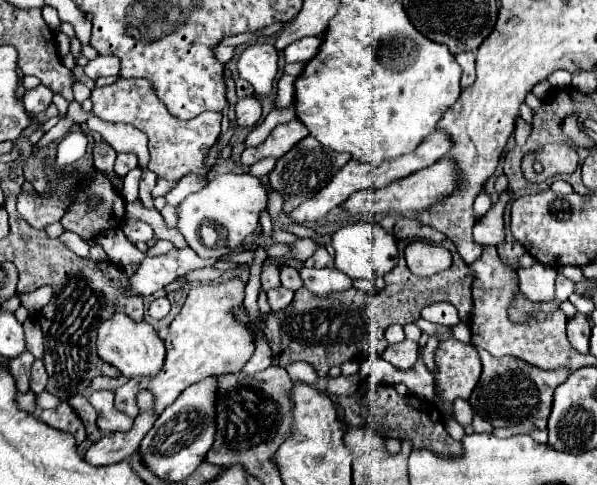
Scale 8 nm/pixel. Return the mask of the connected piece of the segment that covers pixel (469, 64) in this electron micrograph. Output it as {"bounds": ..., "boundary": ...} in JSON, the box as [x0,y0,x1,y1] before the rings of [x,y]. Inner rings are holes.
{"bounds":[455,52,475,88],"boundary":[[[463,52],[463,54],[457,54],[455,60],[457,60],[457,64],[459,64],[461,70],[463,70],[461,88],[471,86],[473,80],[475,80],[475,54],[473,54],[473,52]]]}

